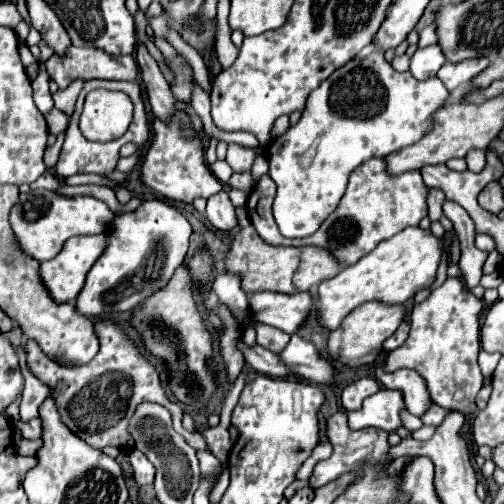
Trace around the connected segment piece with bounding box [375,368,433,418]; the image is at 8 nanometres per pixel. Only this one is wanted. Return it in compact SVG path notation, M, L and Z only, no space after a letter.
M377 368L375 376L385 388L393 388L393 390L403 392L407 410L411 414L421 418L433 406L433 400L431 400L429 392L427 392L427 384L417 372L403 368L403 370L397 370L393 374L383 374L381 368Z

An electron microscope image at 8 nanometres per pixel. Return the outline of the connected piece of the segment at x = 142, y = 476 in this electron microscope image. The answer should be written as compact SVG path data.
M133 450L129 454L129 462L133 466L133 478L135 478L135 482L139 486L153 484L153 480L155 480L155 468L153 468L153 464L147 460L147 456L143 452Z

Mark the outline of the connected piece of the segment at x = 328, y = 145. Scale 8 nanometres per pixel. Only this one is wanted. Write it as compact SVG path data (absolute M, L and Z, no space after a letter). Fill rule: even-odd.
M375 50L367 58L353 58L345 66L337 68L329 78L325 78L307 98L305 110L295 126L291 126L283 136L271 140L267 146L269 176L277 184L273 216L283 236L287 238L305 238L323 224L323 220L337 208L341 196L345 194L349 174L363 164L365 160L377 156L389 156L425 136L433 128L433 112L447 104L449 92L437 76L431 80L417 80L413 74L397 72L383 56L381 50Z

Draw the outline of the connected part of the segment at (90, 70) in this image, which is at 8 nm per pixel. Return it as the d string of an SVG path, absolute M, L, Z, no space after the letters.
M71 46L65 56L51 56L45 61L47 74L65 90L73 80L135 80L137 62L133 56L109 56L101 48Z

